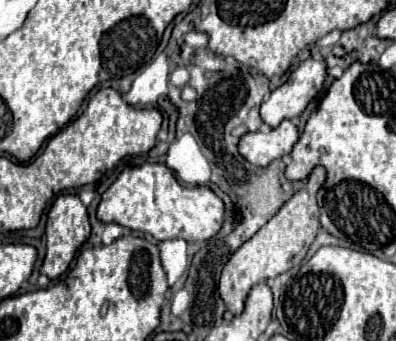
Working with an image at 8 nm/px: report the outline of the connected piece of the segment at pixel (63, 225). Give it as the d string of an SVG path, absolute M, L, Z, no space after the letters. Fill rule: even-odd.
M59 195L47 213L47 227L45 227L45 239L47 239L47 253L41 265L41 273L49 279L57 279L61 273L67 271L71 265L77 249L87 241L91 233L91 225L87 219L87 207L81 203L77 195ZM73 253L73 255L71 255Z

